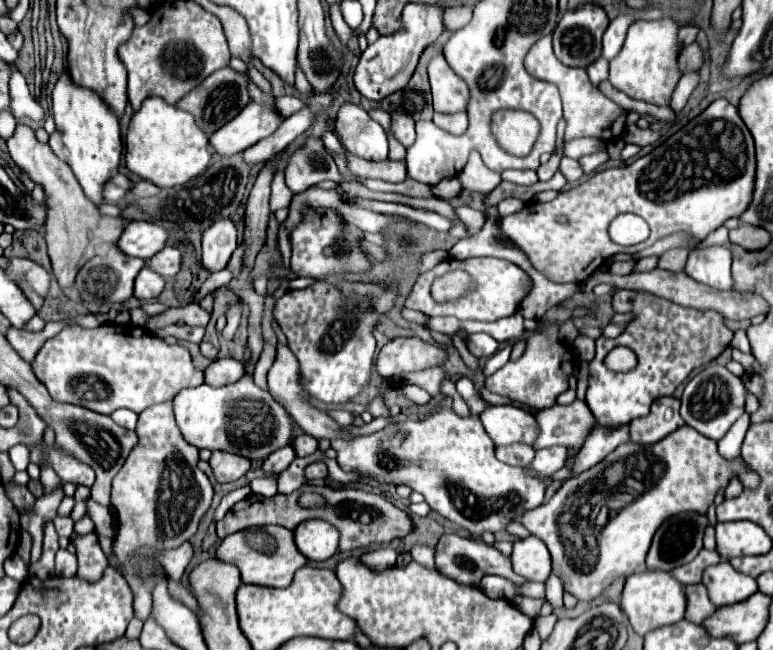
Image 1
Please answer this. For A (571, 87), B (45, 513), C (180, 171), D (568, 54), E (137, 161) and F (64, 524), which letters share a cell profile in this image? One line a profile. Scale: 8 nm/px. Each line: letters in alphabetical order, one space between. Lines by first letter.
A
B
C E
D
F

